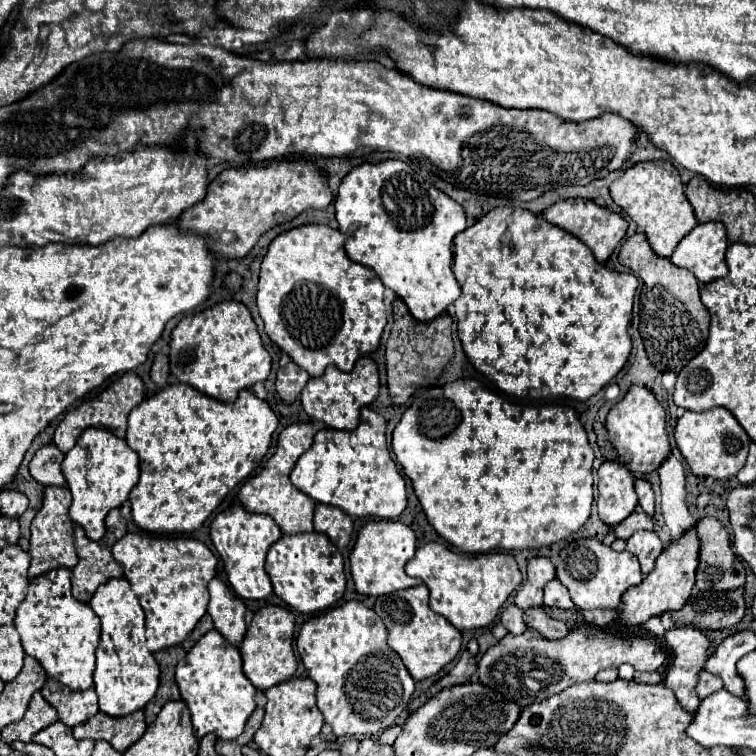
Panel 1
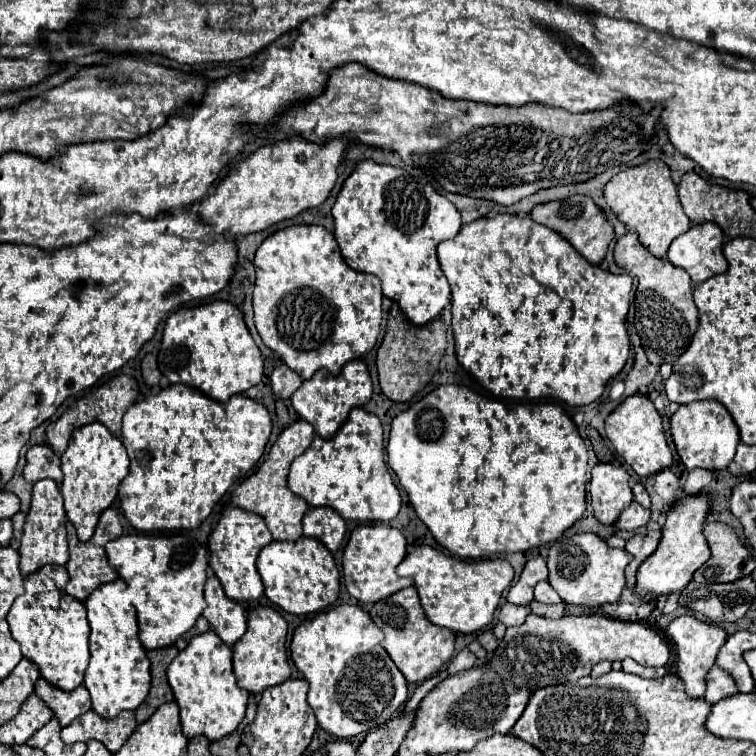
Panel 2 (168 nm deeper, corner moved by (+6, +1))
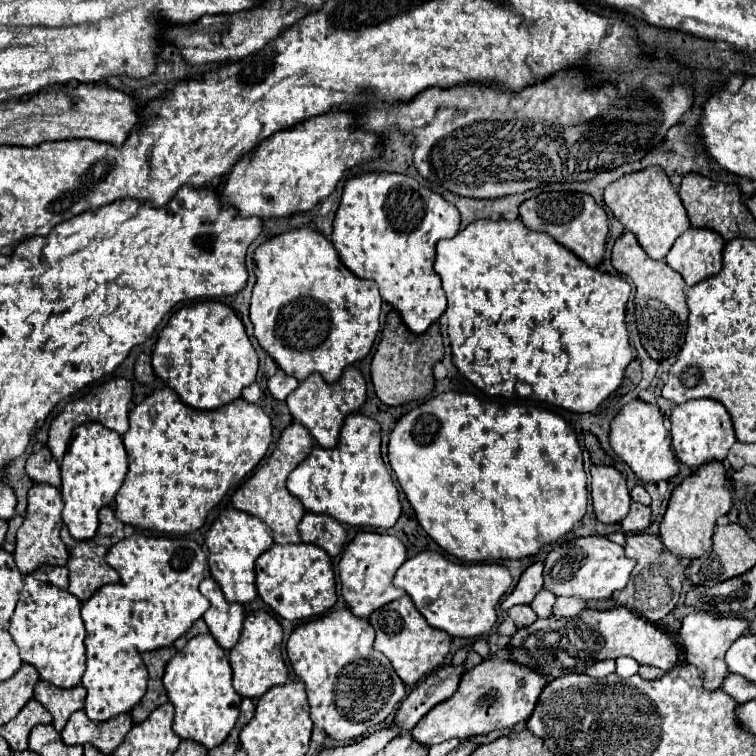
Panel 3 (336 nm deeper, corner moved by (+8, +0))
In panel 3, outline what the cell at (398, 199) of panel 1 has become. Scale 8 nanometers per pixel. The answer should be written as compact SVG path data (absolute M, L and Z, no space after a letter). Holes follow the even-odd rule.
M372 172L372 174L354 176L346 182L344 194L334 218L332 244L336 246L342 264L354 276L364 280L374 280L380 288L382 300L392 304L400 312L404 324L414 334L422 334L446 310L446 296L442 290L440 276L432 270L436 244L442 238L454 238L458 230L460 230L460 212L456 210L454 204L446 202L440 194L420 186L414 178L406 174Z

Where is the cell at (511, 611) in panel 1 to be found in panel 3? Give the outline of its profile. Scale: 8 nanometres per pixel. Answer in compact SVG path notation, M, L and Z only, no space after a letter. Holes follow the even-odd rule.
M514 606L514 608L510 608L506 614L516 622L518 628L530 626L530 624L536 622L536 618L538 618L536 612L534 612L530 606Z

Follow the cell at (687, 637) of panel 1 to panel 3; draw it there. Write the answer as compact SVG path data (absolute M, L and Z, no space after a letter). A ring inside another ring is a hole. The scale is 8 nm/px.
M694 612L688 614L682 620L682 628L680 628L680 638L684 642L684 650L686 650L686 660L694 666L698 666L706 678L704 678L704 688L706 690L716 690L722 686L724 682L724 674L730 674L726 662L724 662L724 654L726 650L732 646L732 642L736 642L736 638L740 638L742 634L746 634L750 628L748 620L744 618L736 618L736 616L728 616L728 618L714 618L706 612Z

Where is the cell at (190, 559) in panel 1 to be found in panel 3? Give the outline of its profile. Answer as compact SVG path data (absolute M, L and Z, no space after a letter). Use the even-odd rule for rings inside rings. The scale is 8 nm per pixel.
M134 534L108 550L106 562L120 574L122 584L134 592L132 624L138 636L138 652L174 644L210 608L208 598L198 590L206 572L206 558L204 548L194 540L170 536Z

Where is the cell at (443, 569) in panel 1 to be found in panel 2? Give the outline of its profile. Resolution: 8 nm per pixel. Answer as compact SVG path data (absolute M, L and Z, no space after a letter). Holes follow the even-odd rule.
M418 545L412 553L408 553L396 567L396 573L414 579L426 617L434 625L446 627L454 633L482 631L492 621L502 591L510 587L514 579L514 569L506 559L462 561L430 545Z

